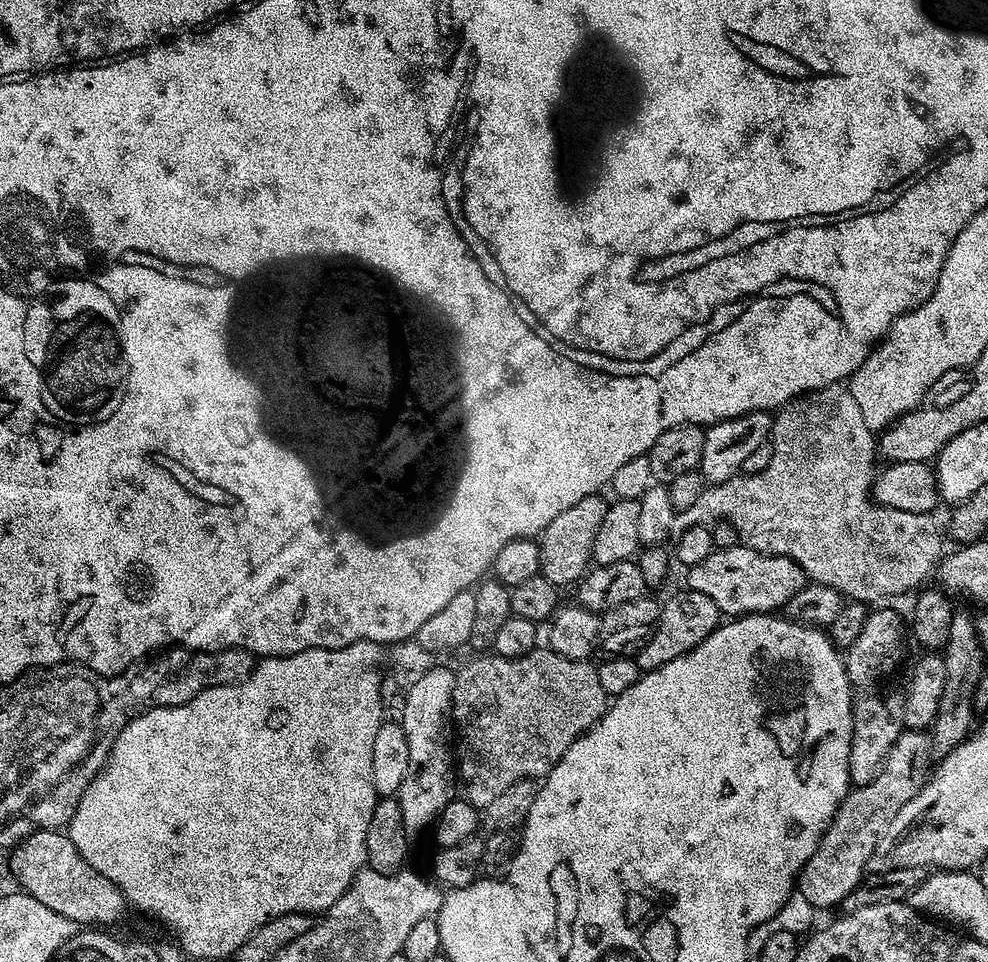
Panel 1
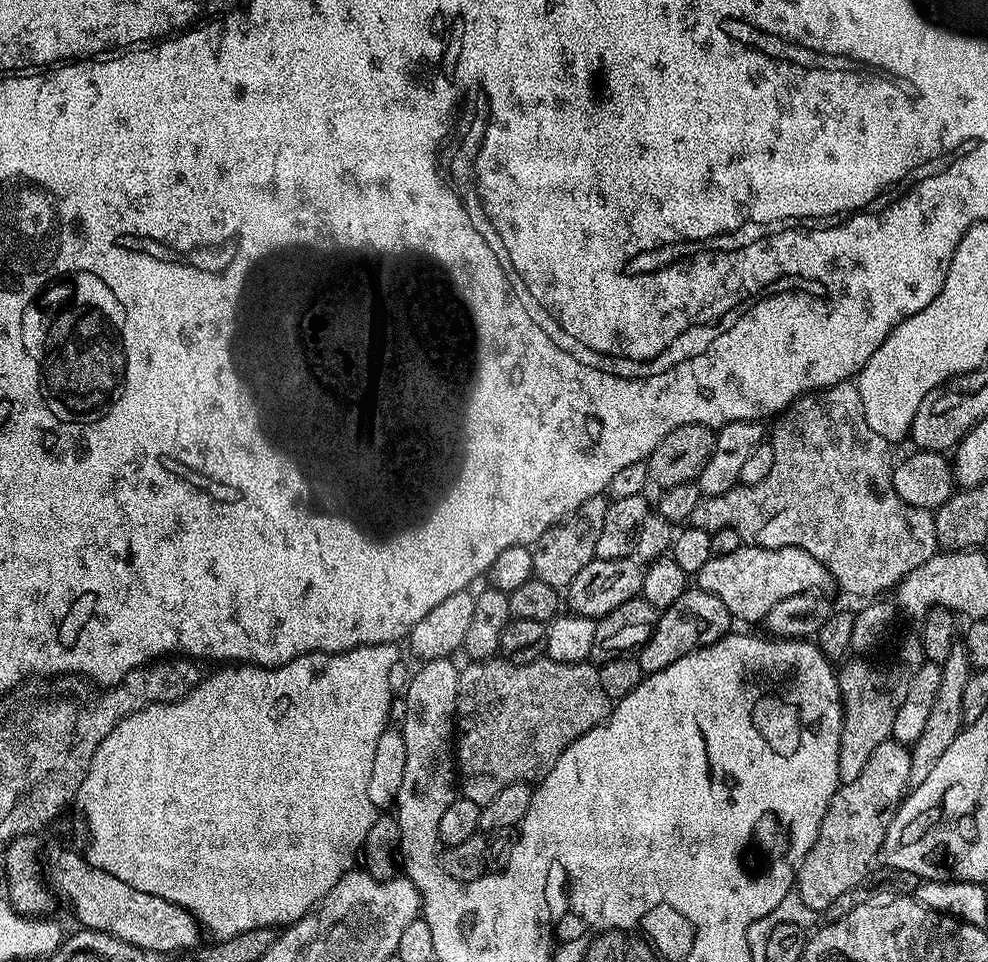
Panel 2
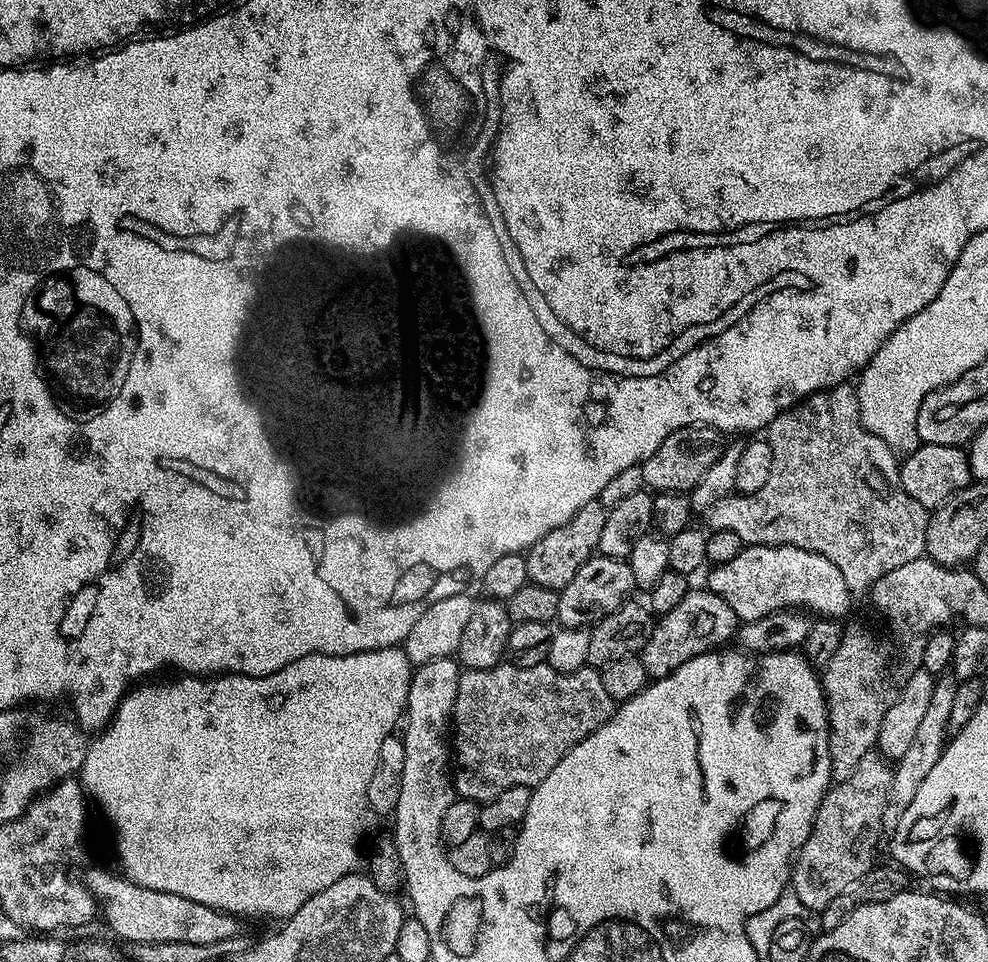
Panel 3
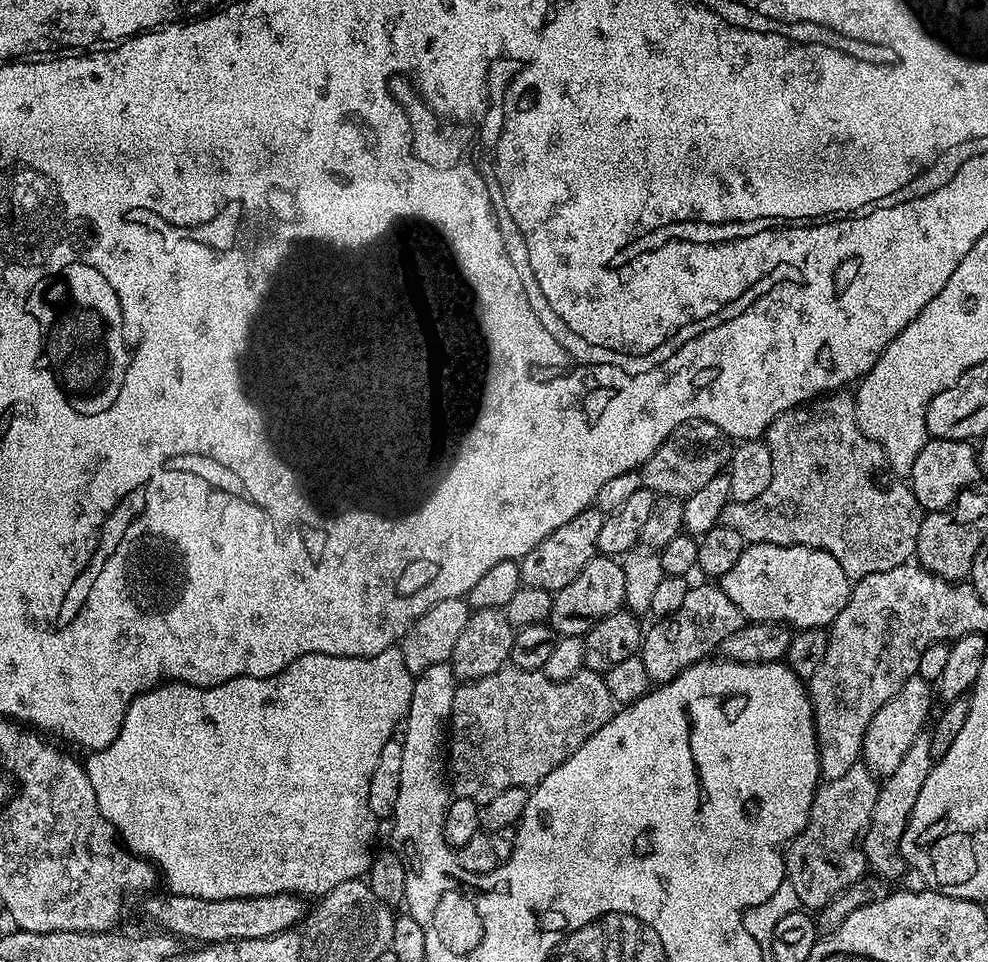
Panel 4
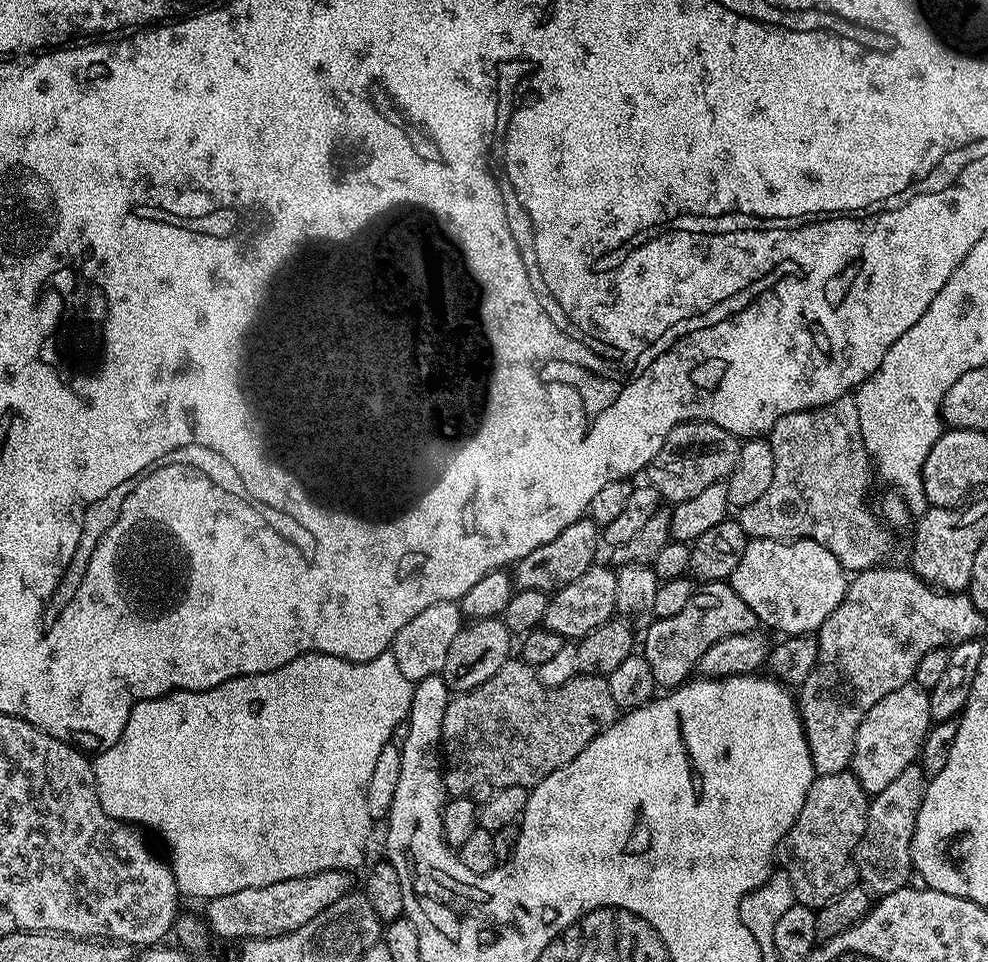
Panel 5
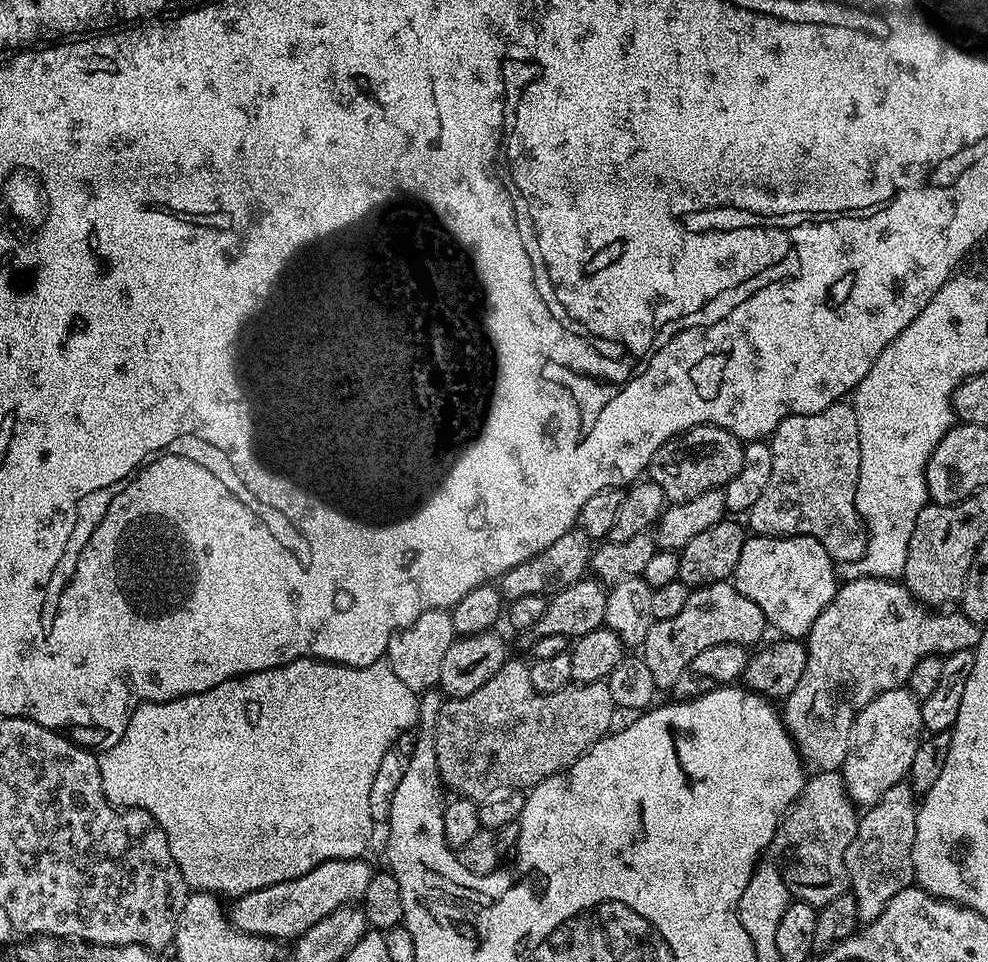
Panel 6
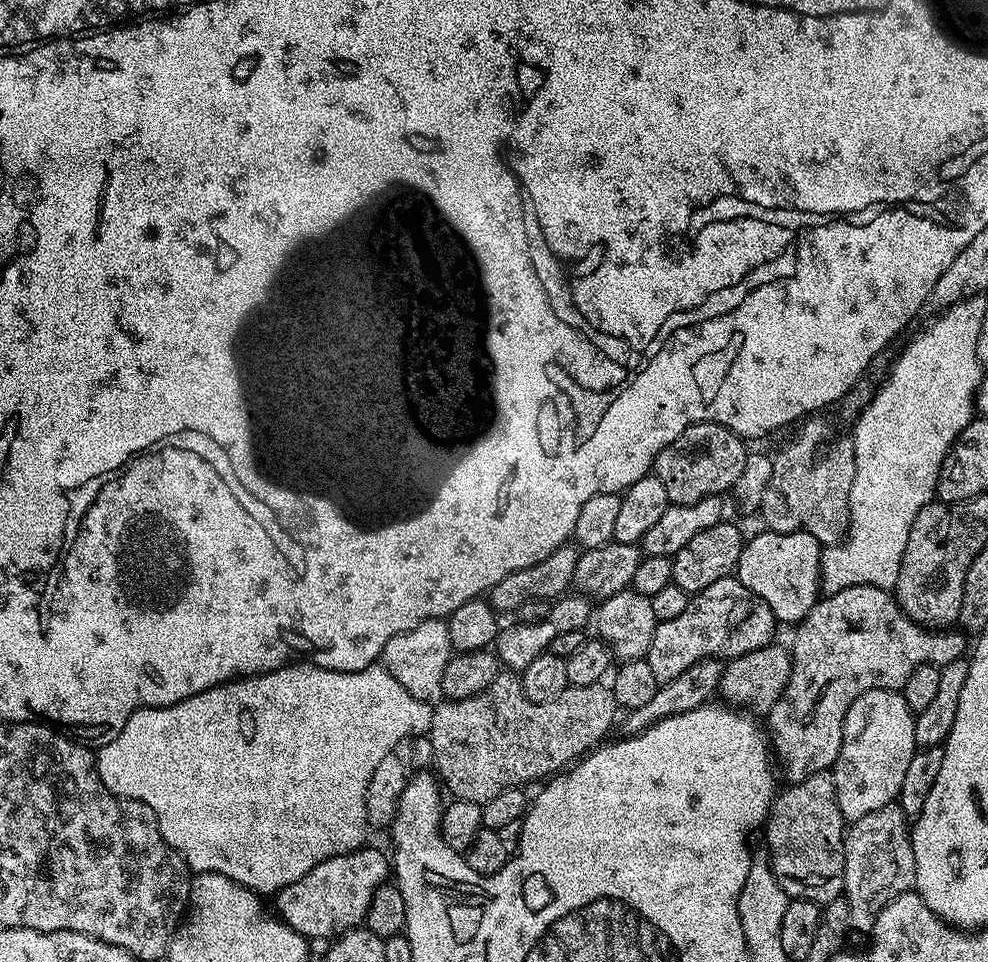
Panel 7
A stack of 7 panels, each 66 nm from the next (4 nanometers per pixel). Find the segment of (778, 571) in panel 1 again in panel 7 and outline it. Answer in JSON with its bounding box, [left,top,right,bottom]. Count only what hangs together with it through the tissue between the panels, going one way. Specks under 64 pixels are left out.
[735,530,821,626]

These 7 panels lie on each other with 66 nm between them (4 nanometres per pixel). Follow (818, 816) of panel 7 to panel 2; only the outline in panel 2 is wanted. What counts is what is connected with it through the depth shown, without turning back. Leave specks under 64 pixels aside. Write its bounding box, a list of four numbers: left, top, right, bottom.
[795,738,911,913]

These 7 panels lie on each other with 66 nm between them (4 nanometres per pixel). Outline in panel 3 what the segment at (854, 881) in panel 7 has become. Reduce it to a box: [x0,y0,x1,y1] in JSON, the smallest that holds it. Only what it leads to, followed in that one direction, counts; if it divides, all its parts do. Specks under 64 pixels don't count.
[884,674,957,825]

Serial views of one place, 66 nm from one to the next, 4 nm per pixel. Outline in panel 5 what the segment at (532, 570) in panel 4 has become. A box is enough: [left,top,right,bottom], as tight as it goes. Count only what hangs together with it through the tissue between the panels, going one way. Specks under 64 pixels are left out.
[510,518,602,593]

